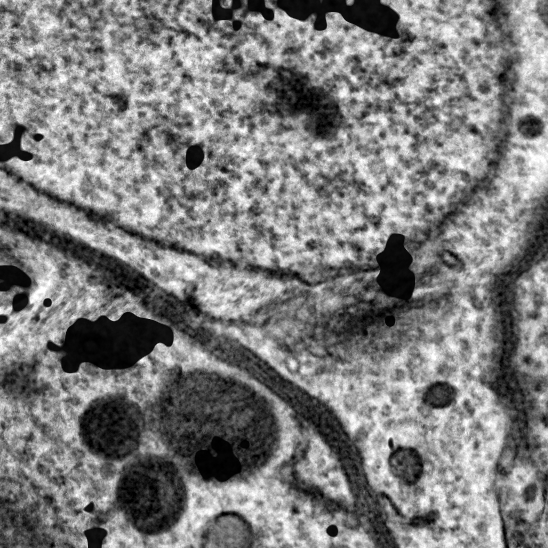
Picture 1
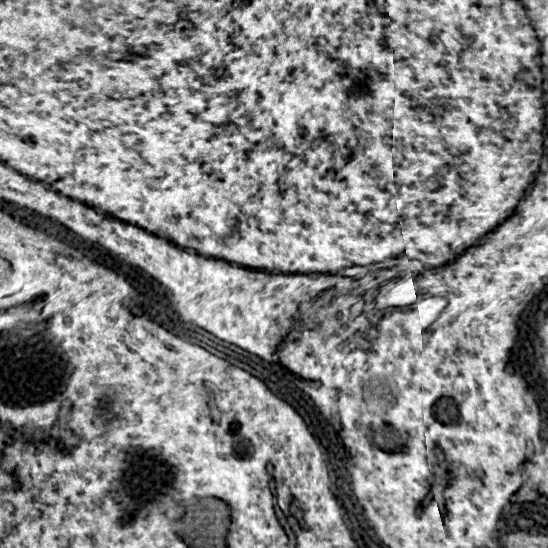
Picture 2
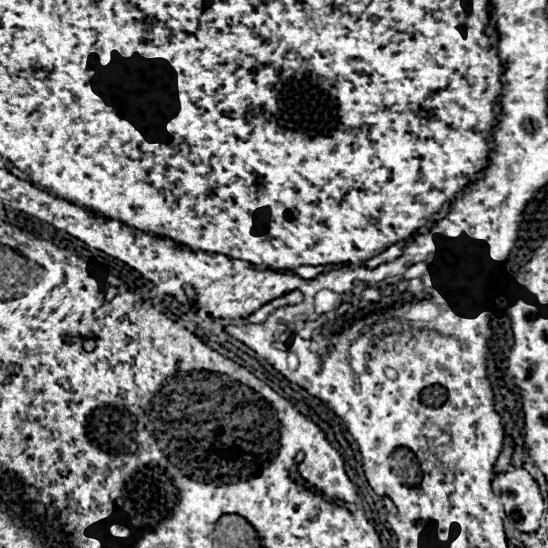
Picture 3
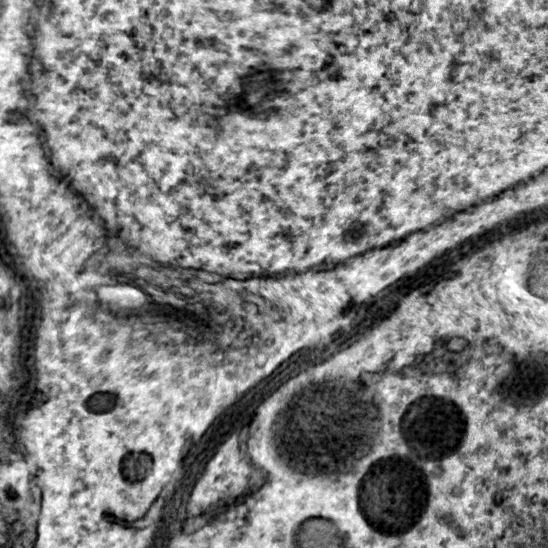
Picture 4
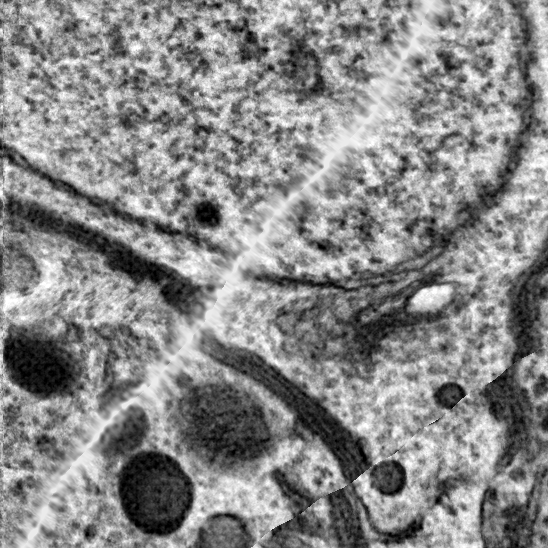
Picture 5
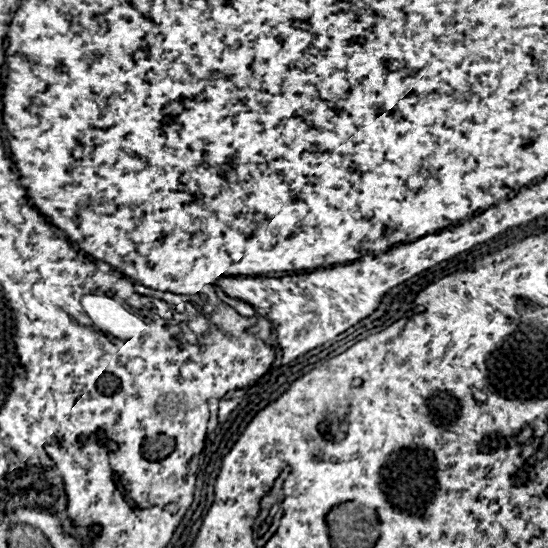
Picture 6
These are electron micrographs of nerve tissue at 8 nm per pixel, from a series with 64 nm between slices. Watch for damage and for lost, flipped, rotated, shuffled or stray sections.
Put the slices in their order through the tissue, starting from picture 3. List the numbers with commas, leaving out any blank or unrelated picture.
3, 1, 4, 5, 6, 2

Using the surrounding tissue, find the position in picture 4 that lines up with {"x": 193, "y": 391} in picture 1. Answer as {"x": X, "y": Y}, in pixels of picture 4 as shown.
{"x": 348, "y": 393}

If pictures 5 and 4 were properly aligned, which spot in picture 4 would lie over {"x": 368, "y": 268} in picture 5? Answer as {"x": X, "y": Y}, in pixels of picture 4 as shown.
{"x": 188, "y": 264}

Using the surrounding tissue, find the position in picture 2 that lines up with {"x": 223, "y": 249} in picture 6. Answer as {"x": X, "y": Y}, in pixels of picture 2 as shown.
{"x": 306, "y": 223}

